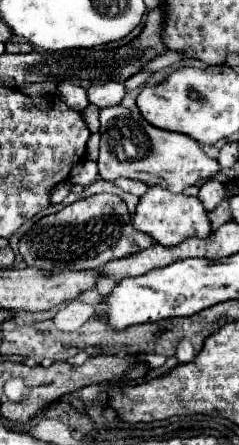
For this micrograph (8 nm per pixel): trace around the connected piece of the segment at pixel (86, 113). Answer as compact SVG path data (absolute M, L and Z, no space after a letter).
M88 105L84 111L82 111L82 117L84 117L84 121L86 121L86 125L88 125L88 129L94 133L94 131L98 131L98 113L100 113L100 109L96 107L96 105Z

